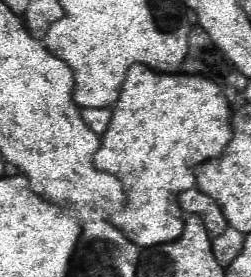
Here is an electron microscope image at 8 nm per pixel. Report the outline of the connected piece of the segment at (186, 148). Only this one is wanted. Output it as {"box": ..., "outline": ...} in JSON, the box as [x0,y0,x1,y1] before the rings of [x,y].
{"box":[95,63,231,247],"outline":[[[141,63],[131,65],[121,87],[121,97],[113,107],[113,119],[101,137],[99,151],[95,153],[95,167],[119,177],[125,191],[123,209],[109,215],[109,221],[121,229],[129,241],[141,247],[179,239],[183,233],[183,218],[181,209],[177,207],[177,195],[195,187],[193,167],[209,159],[219,159],[231,137],[229,107],[223,89],[217,83],[201,75],[153,73]]]}

